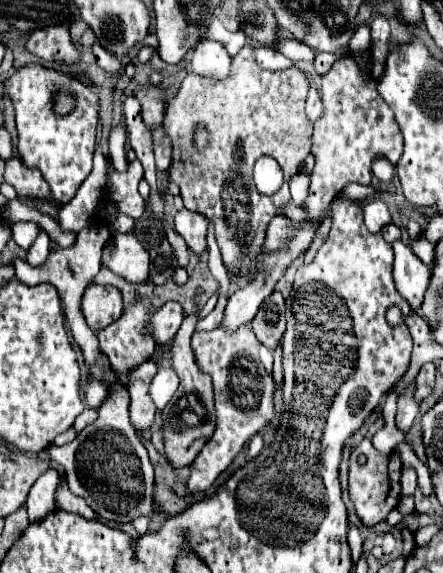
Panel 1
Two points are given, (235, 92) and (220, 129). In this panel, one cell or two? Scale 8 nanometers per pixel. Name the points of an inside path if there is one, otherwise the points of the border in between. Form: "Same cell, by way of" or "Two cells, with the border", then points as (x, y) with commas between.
Same cell, by way of (227, 113)

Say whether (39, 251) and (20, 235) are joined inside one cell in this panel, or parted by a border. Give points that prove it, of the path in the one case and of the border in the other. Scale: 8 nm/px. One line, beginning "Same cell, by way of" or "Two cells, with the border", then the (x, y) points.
Two cells, with the border (27, 250), (31, 248), (31, 245), (33, 245), (33, 243), (37, 240), (37, 237), (39, 237), (39, 235), (43, 232)

